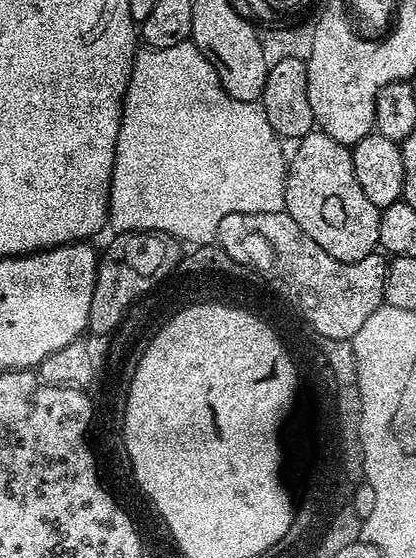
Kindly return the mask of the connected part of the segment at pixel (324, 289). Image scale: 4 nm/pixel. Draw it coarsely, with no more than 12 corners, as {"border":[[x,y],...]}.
{"border":[[284,210],[236,218],[320,294],[344,344],[384,302],[388,262],[330,256]]}

